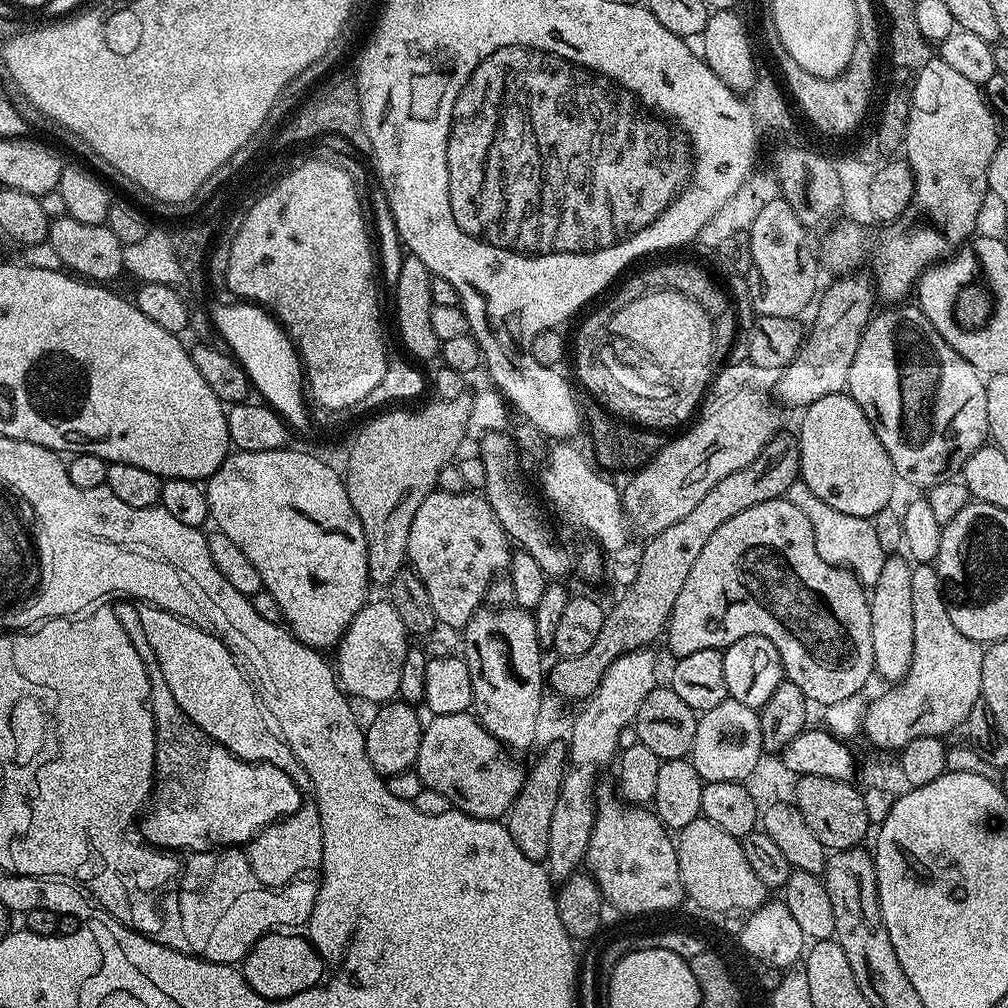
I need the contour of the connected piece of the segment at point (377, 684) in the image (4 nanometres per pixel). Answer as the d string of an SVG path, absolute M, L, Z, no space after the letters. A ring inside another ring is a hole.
M387 599L365 603L354 622L344 631L344 636L334 649L334 671L340 687L357 701L369 700L372 706L391 701L400 691L402 662L410 647L410 634L398 618L398 610ZM409 640L409 641L408 641ZM357 696L357 697L356 697Z

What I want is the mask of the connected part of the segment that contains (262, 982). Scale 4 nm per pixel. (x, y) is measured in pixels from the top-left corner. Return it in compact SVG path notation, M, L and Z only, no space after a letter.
M282 930L270 931L260 936L248 952L242 962L242 973L256 994L267 1000L285 1000L323 981L326 974L324 960L307 937L296 934L298 933Z

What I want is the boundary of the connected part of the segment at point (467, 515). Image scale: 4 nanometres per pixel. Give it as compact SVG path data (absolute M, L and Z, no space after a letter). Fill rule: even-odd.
M466 490L462 494L432 491L418 507L410 525L407 563L411 571L418 574L422 586L426 586L426 594L430 594L436 619L443 627L445 624L448 628L460 630L470 622L477 608L485 603L484 595L487 594L496 572L503 573L508 568L512 554L510 539L495 517L494 510L485 497L475 491Z

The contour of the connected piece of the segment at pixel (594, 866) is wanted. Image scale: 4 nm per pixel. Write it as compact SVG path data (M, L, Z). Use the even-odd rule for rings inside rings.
M601 791L596 801L596 821L590 834L590 844L586 857L587 871L595 878L600 887L600 895L609 905L620 912L664 912L676 908L682 901L680 875L676 845L669 829L665 828L655 811L644 806L625 802L615 791Z

